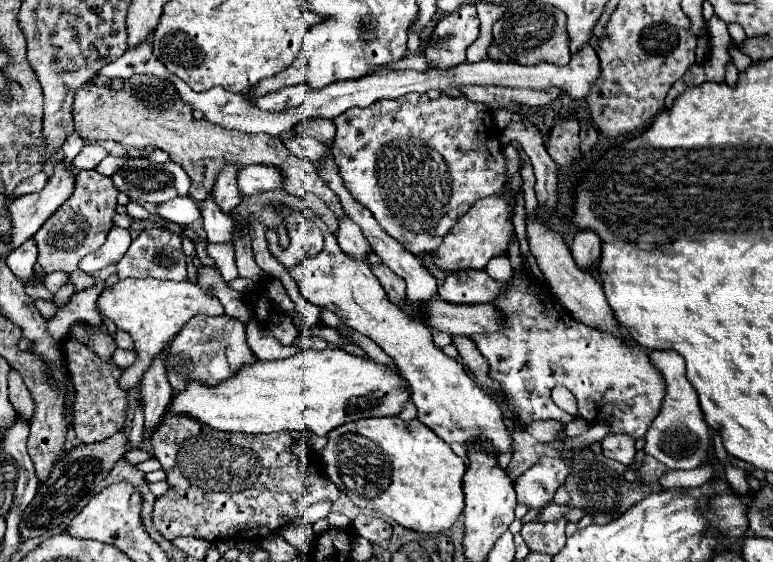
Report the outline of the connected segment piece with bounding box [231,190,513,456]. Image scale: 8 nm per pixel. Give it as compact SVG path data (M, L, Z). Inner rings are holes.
M273 190L273 192L263 192L259 196L245 196L239 208L231 214L235 218L247 218L247 220L263 220L265 226L273 226L279 236L279 246L287 248L291 244L291 238L285 228L283 216L275 208L293 208L303 212L313 224L321 228L324 238L323 250L314 257L307 257L303 262L289 268L289 274L297 282L301 294L315 306L325 306L337 316L351 326L353 330L361 332L363 336L371 338L385 354L393 358L405 380L409 382L411 388L411 400L417 406L417 418L429 426L443 442L447 444L489 444L491 452L495 456L509 452L513 446L513 438L505 426L503 412L497 406L497 402L481 390L473 378L467 374L465 366L461 366L457 360L445 356L431 340L431 330L403 312L399 306L391 304L387 300L385 288L375 280L371 266L351 260L347 254L341 252L337 240L319 224L319 218L309 210L303 208L303 200L295 198L283 190ZM261 202L273 202L273 208L261 208Z

